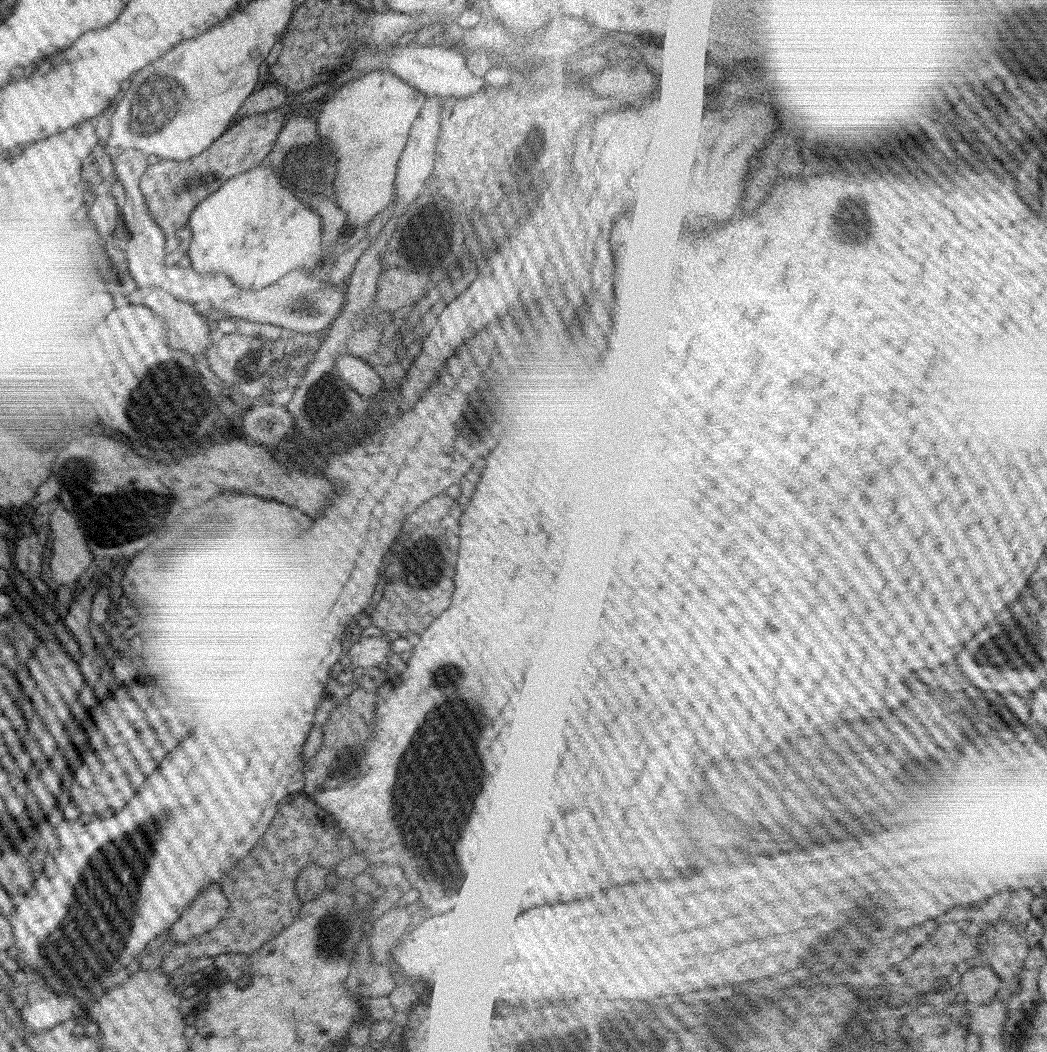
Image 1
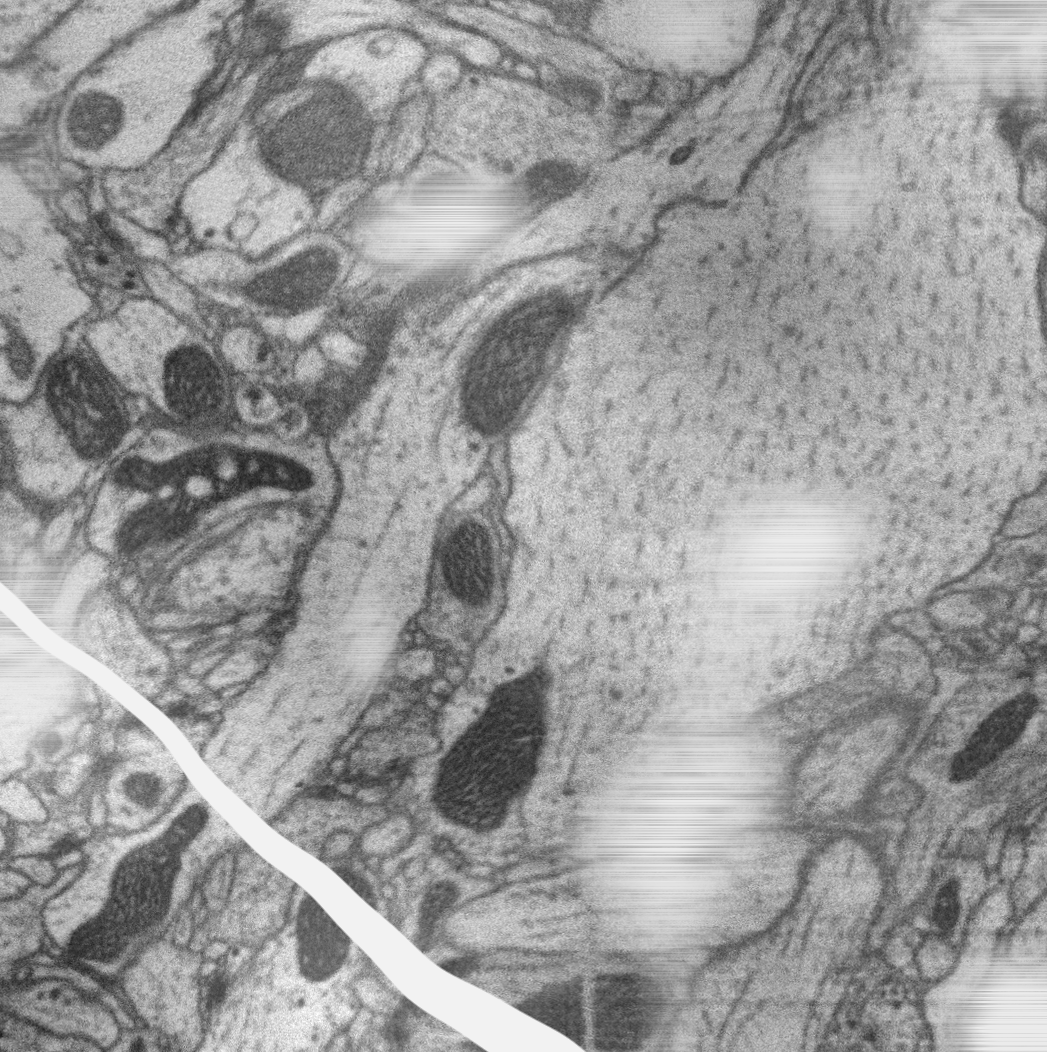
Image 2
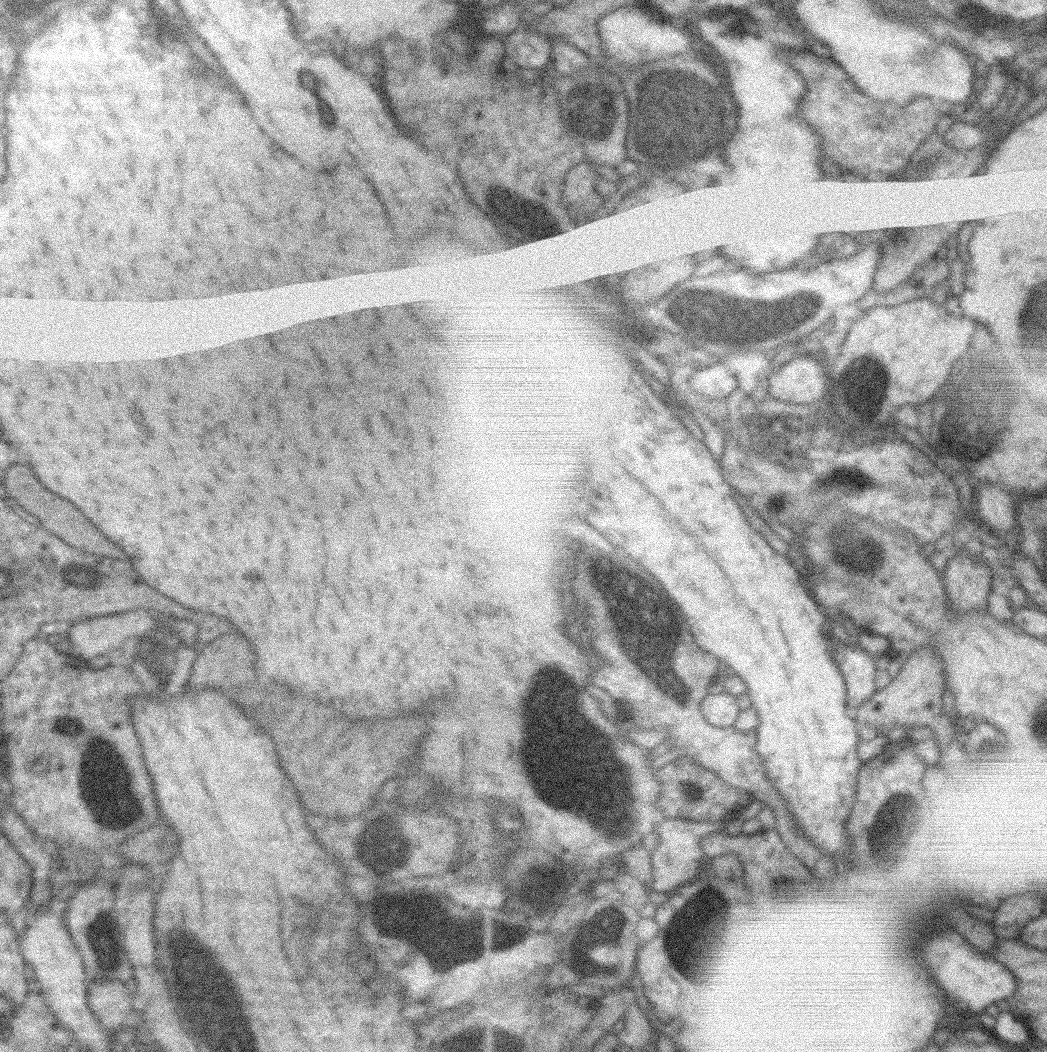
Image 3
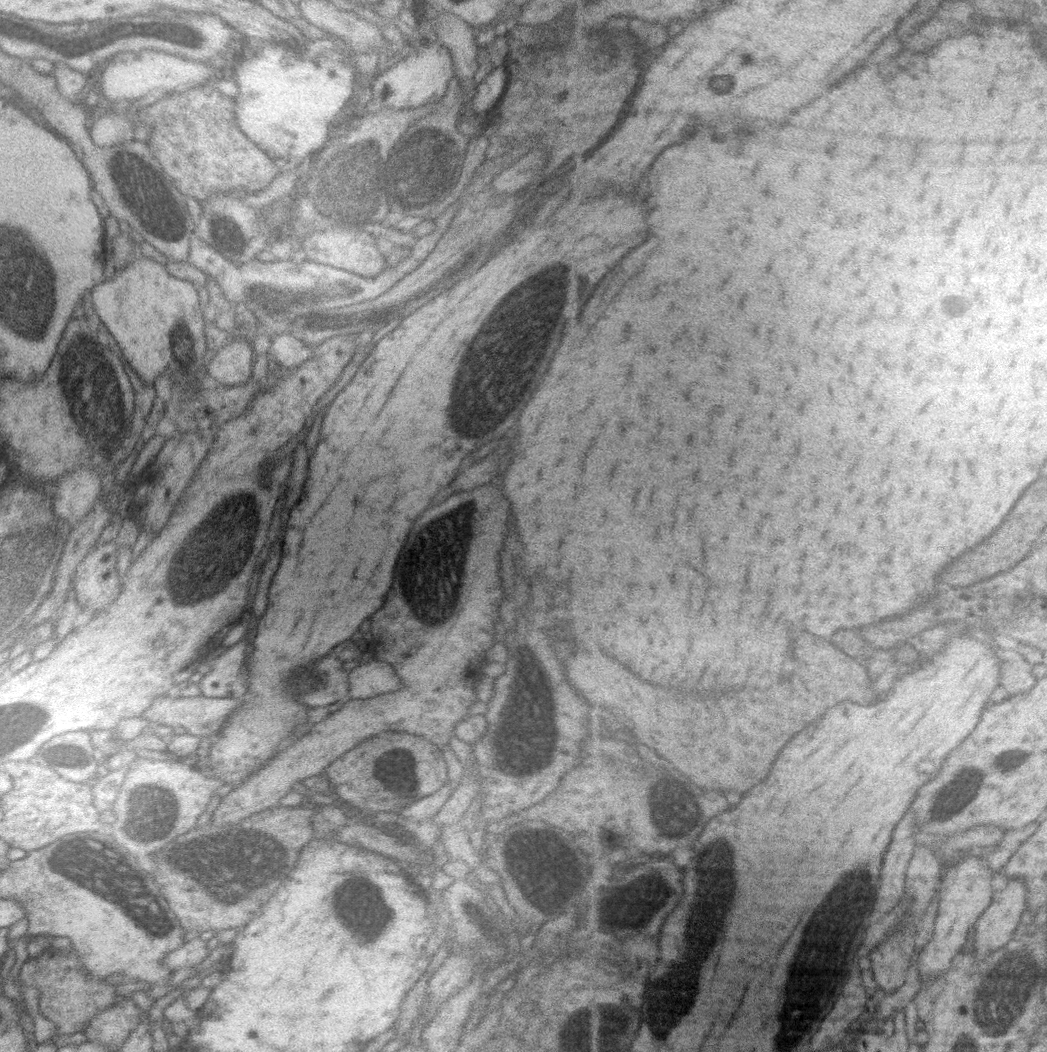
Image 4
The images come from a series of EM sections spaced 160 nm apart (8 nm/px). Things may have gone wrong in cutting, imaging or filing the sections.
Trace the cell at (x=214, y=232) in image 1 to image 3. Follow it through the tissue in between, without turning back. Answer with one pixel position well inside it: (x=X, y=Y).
(x=775, y=160)

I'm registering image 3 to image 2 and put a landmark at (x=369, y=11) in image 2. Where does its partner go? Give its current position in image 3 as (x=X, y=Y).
(x=638, y=11)

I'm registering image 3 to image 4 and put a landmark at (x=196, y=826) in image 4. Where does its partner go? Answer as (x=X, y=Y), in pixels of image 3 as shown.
(x=844, y=859)

